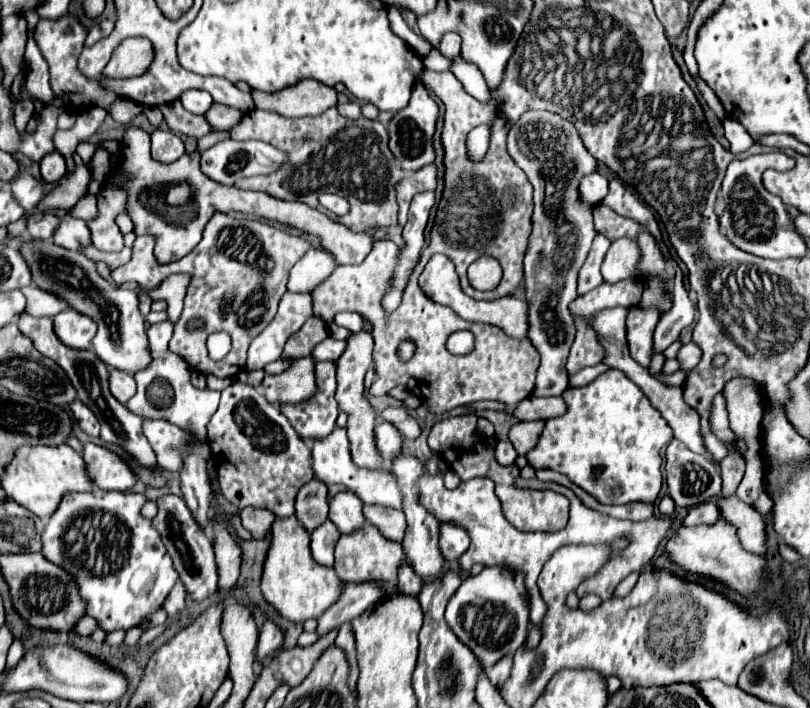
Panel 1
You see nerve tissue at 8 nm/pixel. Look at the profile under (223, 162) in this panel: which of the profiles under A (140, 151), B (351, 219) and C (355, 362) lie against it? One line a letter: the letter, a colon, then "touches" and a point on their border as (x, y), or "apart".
A: touches (210, 177)
B: touches (266, 143)
C: apart

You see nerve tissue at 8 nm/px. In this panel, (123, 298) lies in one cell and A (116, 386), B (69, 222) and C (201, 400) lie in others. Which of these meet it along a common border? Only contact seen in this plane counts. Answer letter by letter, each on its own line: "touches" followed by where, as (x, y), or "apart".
A: touches (123, 371)
B: touches (63, 247)
C: touches (151, 354)

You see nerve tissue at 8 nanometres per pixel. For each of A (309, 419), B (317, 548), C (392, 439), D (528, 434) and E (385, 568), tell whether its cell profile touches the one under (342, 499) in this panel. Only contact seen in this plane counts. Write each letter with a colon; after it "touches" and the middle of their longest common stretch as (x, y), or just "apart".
A: apart
B: touches (334, 525)
C: apart
D: apart
E: touches (353, 529)

